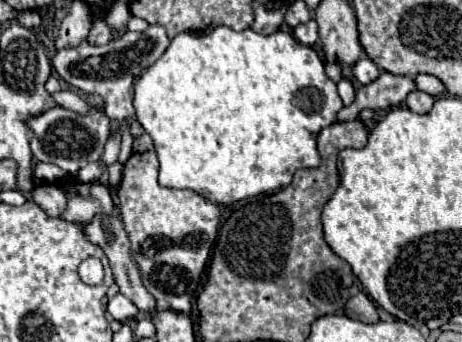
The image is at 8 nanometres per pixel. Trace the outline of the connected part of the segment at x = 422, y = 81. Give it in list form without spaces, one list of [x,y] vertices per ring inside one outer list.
[[[416,75],[414,81],[416,81],[416,87],[418,87],[420,91],[424,91],[424,93],[428,93],[428,95],[432,95],[432,97],[442,95],[444,89],[446,89],[444,83],[442,83],[438,77],[434,77],[434,75]]]

